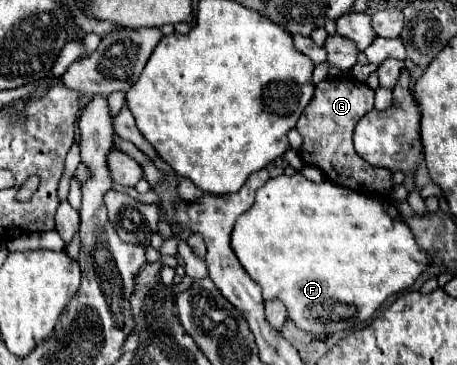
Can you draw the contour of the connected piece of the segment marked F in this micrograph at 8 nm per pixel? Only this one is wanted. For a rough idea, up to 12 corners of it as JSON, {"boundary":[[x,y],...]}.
{"boundary":[[269,179],[231,247],[315,337],[431,263],[385,205]]}

